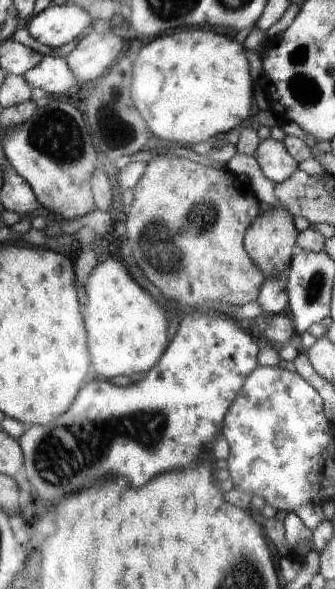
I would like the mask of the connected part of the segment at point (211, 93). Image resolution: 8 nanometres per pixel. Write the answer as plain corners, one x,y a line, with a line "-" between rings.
210,30
160,35
136,52
131,97
150,135
193,146
244,125
251,116
253,83
245,45

